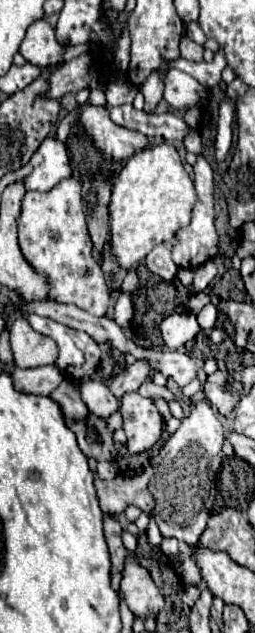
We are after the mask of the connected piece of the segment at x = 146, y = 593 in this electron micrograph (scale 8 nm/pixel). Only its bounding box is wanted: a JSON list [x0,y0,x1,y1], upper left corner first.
[120,555,164,617]

